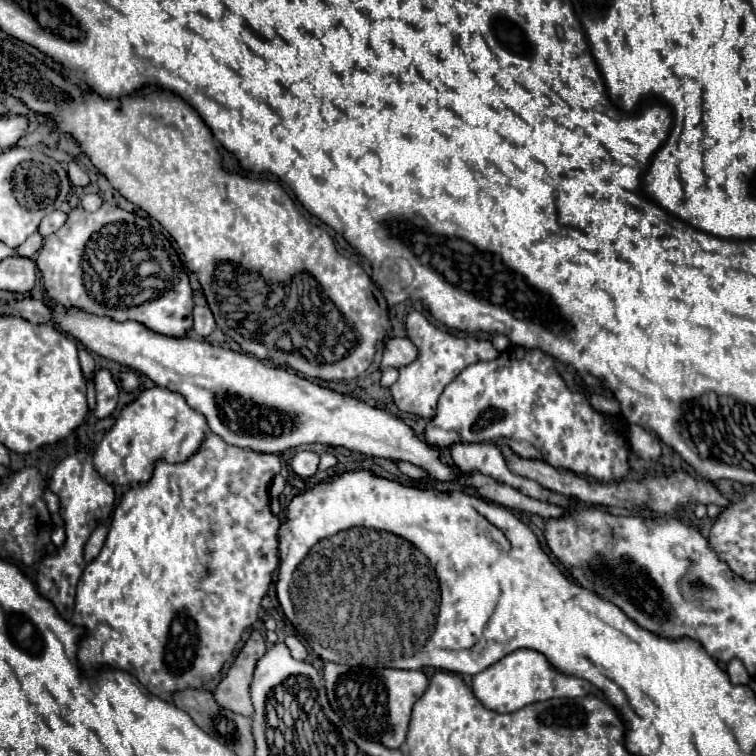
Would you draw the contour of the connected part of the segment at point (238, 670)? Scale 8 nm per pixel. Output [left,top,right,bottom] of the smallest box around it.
[214,630,266,716]

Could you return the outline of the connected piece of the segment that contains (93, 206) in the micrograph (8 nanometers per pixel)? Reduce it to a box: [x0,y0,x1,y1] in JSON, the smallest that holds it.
[80,194,102,212]

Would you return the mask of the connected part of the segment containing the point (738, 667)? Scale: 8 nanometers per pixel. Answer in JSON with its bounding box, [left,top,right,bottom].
[726,660,750,684]

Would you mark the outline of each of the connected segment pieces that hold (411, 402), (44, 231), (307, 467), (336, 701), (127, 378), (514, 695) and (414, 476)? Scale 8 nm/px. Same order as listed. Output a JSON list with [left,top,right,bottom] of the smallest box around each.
[[390,310,498,420],[38,210,66,236],[292,450,320,478],[324,662,428,748],[120,370,140,392],[472,650,592,712],[395,460,428,480]]

